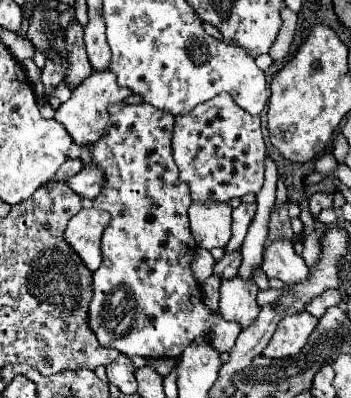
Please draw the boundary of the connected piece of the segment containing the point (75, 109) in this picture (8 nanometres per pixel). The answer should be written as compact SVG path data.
M94 72L90 74L78 88L72 90L72 96L68 102L64 102L58 110L54 120L64 124L64 128L70 132L76 144L94 144L102 132L106 132L106 120L110 120L108 108L112 104L122 102L126 96L130 96L128 88L120 88L116 84L116 76L112 72Z

